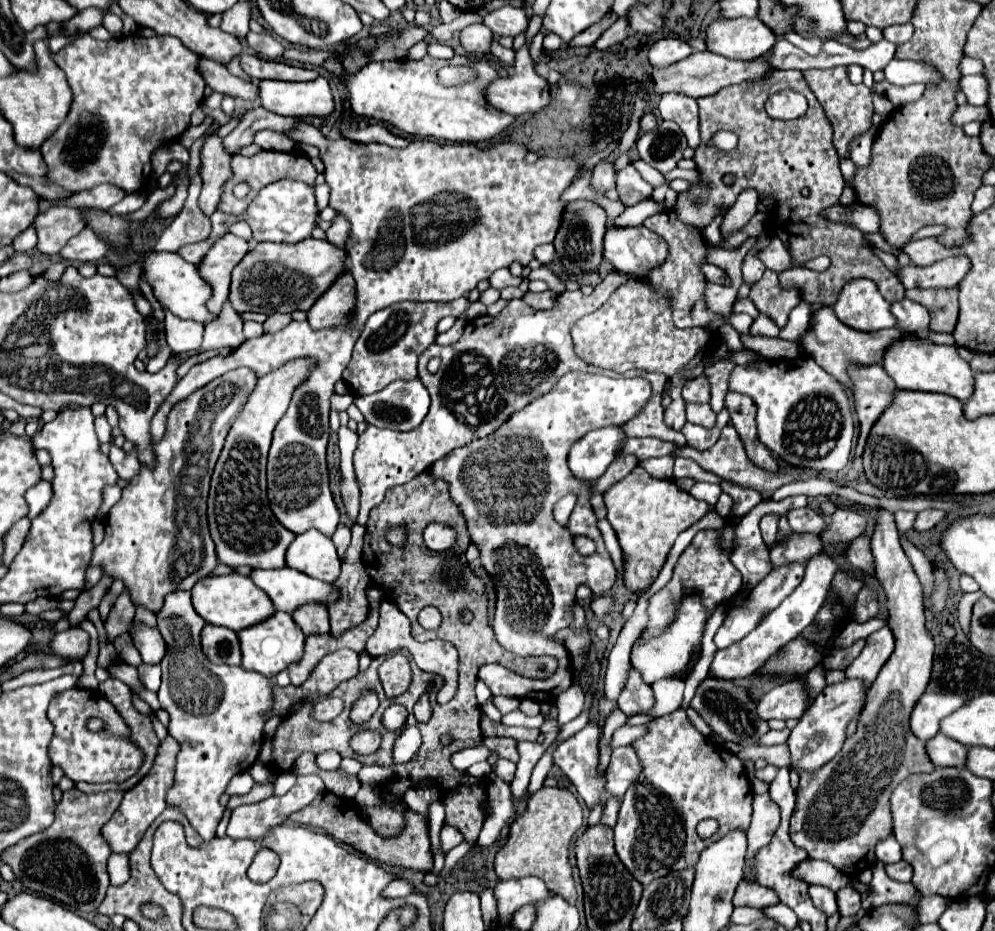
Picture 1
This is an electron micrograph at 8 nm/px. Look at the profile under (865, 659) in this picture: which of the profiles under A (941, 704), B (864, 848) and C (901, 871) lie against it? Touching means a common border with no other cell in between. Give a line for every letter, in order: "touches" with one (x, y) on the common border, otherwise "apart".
A: apart
B: touches (890, 654)
C: apart

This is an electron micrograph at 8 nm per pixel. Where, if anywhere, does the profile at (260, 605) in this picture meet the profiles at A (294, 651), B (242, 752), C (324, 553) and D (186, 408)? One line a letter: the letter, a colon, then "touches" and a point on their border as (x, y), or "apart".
A: touches (257, 623)
B: touches (195, 608)
C: apart
D: touches (198, 580)

